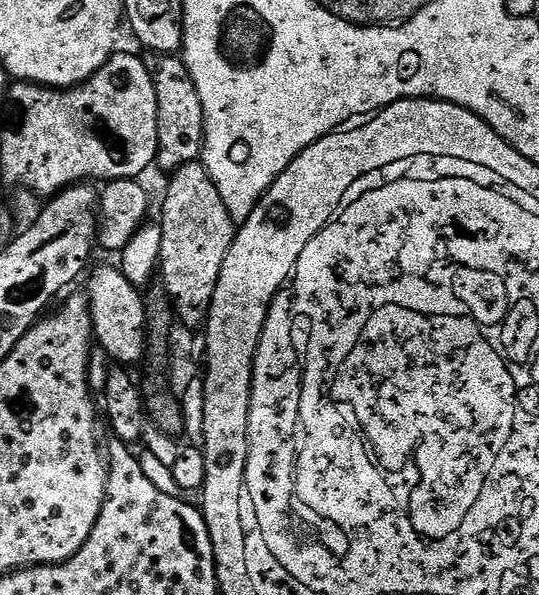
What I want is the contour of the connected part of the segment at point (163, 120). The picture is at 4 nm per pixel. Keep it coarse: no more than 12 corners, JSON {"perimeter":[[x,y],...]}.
{"perimeter":[[153,54],[159,106],[155,164],[172,174],[201,160],[203,102],[184,59]]}

